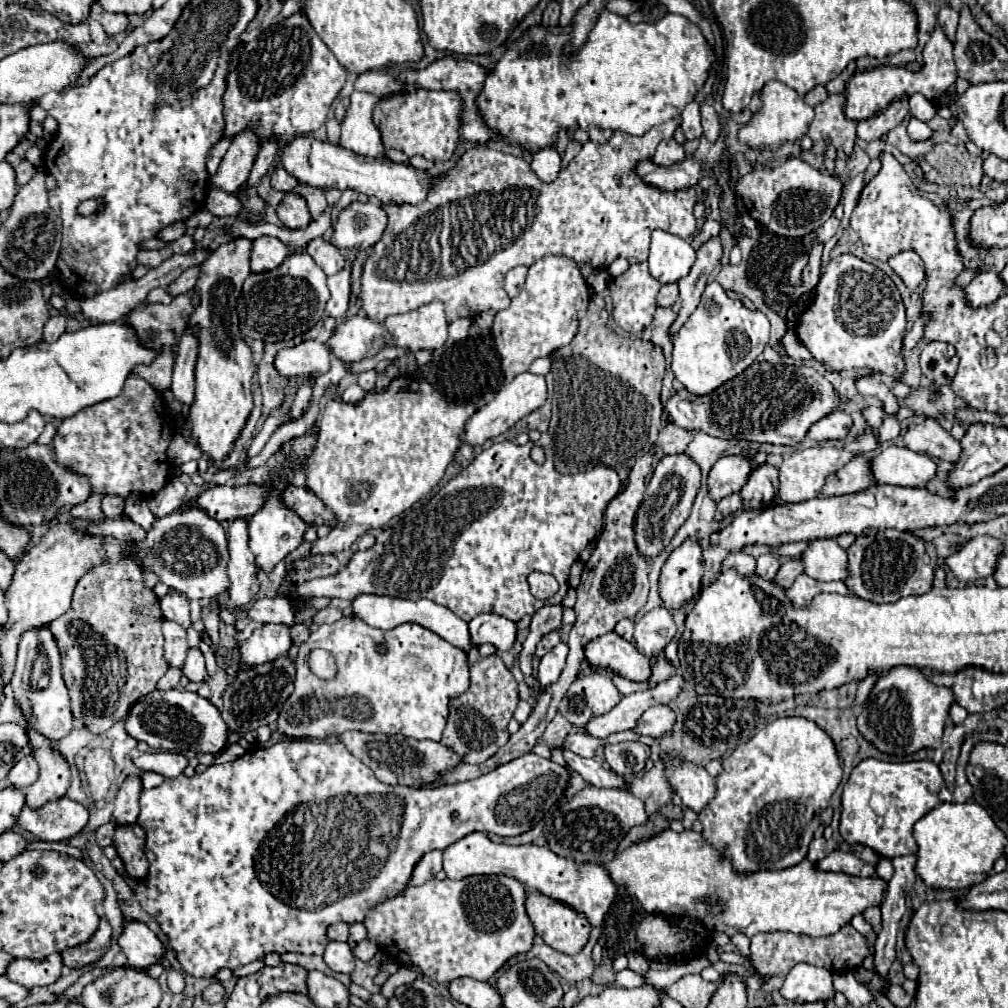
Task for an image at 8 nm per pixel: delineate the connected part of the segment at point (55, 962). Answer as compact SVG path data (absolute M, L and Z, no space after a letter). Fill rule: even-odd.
M61 954L47 956L45 960L13 960L7 968L7 978L13 982L25 986L25 988L35 988L35 986L49 986L57 982L61 976L63 968L63 958Z

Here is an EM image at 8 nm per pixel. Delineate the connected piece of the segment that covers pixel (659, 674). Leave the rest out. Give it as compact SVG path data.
M659 656L653 660L653 676L649 678L649 684L657 684L661 680L667 680L673 674L675 674L675 668L669 664L669 660L665 656Z

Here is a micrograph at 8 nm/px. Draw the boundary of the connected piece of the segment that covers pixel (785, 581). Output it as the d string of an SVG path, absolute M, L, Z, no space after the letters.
M797 558L797 560L789 560L789 562L785 562L785 564L781 564L781 568L779 568L779 572L777 572L777 576L775 576L775 584L779 584L781 588L791 588L793 586L793 582L795 582L795 578L799 576L799 574L803 574L805 572L805 568L803 568L803 562Z

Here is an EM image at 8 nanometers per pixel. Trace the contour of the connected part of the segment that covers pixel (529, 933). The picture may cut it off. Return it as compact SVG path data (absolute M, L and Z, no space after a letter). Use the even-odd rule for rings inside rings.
M467 876L463 880L431 878L423 886L407 886L395 898L373 906L363 924L367 926L371 940L387 948L401 964L417 966L419 972L433 982L449 984L459 976L489 980L509 958L529 952L533 946L537 934L525 912L525 898L525 886L509 876Z

